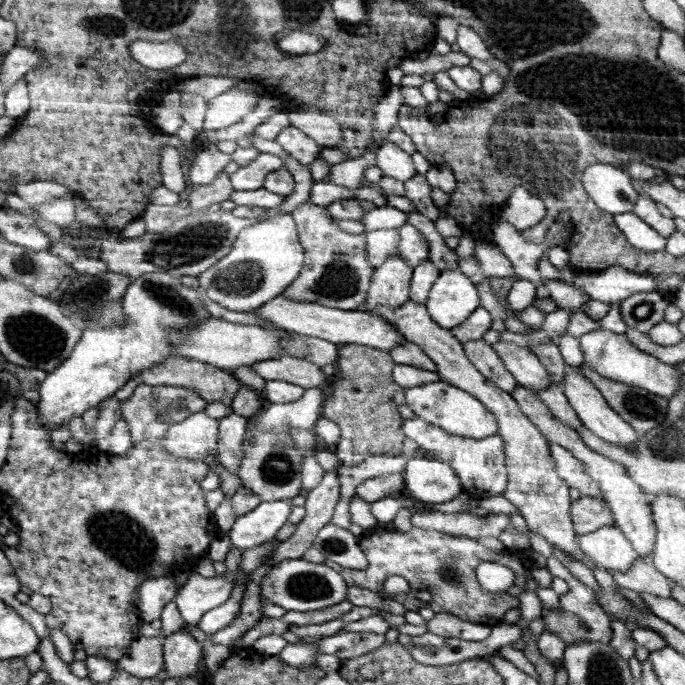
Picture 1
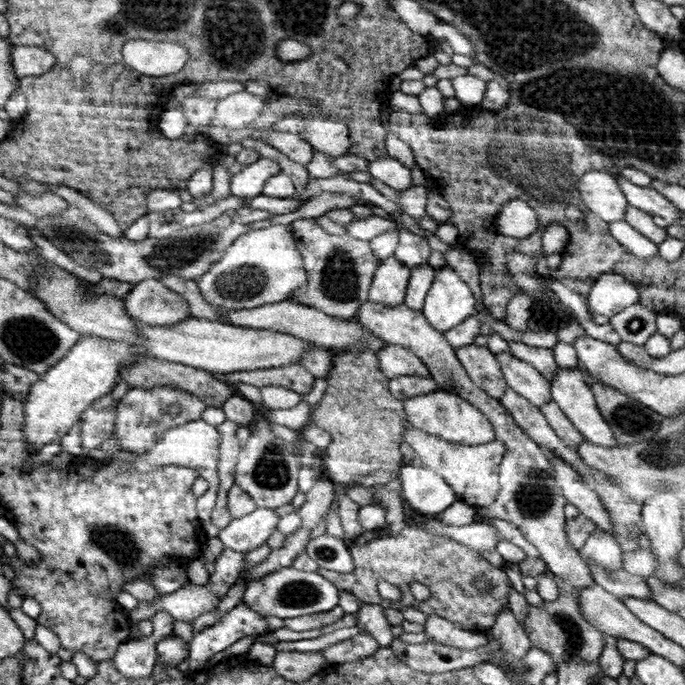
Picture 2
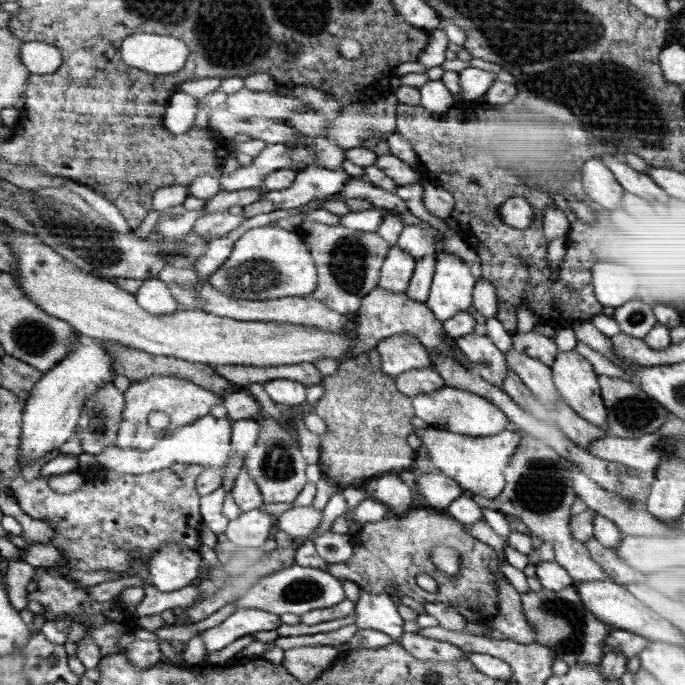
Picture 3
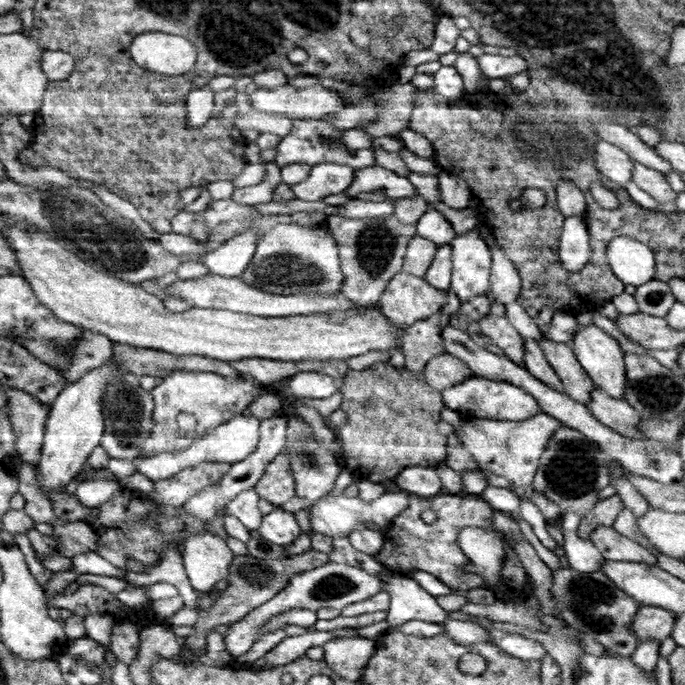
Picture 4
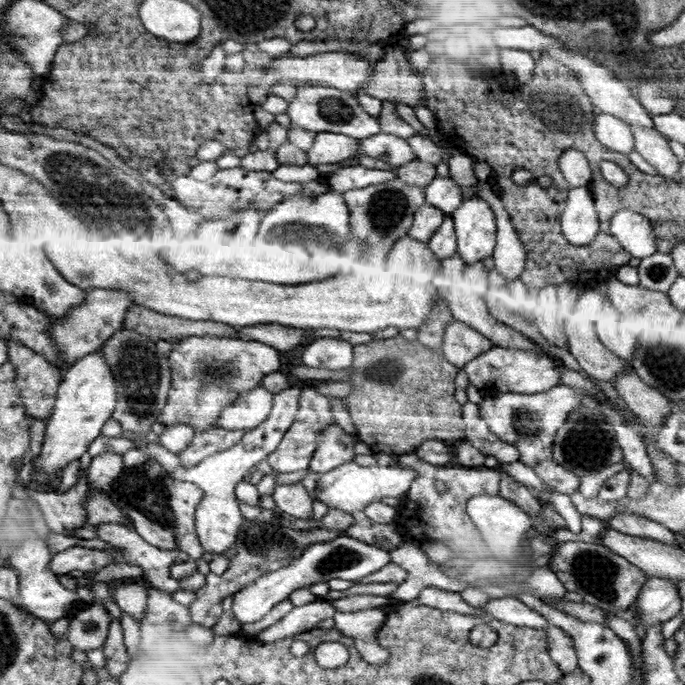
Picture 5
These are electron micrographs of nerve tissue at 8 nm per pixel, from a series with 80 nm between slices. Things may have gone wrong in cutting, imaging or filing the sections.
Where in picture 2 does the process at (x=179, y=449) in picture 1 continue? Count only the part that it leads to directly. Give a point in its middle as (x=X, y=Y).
(x=196, y=445)

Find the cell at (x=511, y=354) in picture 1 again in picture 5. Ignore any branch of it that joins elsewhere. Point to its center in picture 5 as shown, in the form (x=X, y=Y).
(x=594, y=360)

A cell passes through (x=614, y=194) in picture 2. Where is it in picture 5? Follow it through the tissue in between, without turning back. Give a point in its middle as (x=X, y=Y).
(x=613, y=133)

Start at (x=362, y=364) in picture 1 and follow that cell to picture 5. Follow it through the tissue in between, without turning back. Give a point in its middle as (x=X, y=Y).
(x=405, y=394)

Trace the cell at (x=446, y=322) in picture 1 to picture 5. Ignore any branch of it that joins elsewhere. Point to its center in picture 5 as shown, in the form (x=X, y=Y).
(x=474, y=219)

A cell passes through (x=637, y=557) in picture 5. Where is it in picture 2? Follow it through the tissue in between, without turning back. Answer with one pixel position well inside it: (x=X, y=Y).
(x=606, y=612)

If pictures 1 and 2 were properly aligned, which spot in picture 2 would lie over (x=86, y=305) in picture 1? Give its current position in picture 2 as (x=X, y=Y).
(x=82, y=308)

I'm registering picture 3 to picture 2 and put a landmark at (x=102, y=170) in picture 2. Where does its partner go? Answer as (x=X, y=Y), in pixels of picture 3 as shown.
(x=104, y=167)

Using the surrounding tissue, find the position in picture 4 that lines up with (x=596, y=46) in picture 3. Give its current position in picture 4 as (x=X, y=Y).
(x=606, y=26)

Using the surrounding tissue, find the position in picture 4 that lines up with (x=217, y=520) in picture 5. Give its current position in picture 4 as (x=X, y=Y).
(x=204, y=552)

